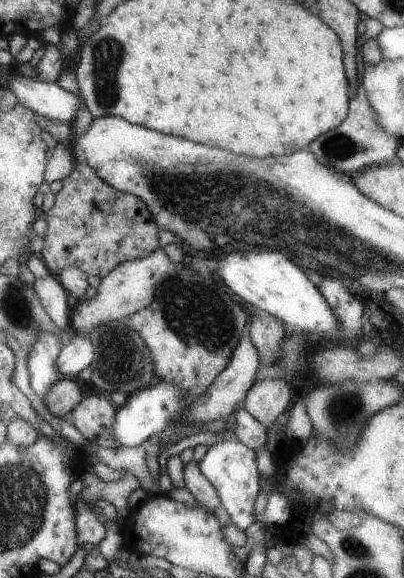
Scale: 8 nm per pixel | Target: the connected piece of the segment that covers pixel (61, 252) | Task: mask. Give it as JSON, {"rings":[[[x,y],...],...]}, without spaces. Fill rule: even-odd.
{"rings":[[[75,160],[73,170],[61,182],[61,189],[54,194],[53,206],[45,212],[47,230],[42,236],[43,246],[38,254],[51,276],[56,278],[63,268],[75,266],[86,276],[99,276],[101,279],[118,264],[141,260],[159,247],[158,228],[147,210],[147,205],[140,198],[111,188],[103,180],[99,180],[96,172],[84,161]]]}

